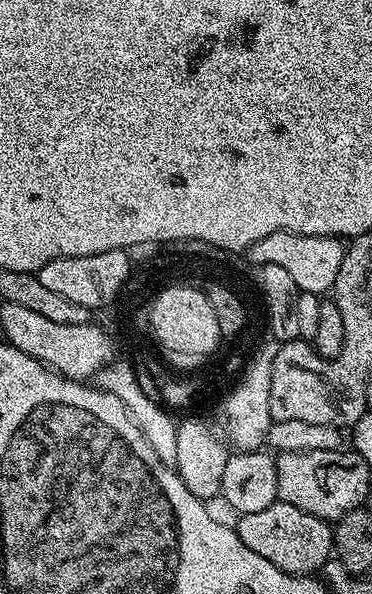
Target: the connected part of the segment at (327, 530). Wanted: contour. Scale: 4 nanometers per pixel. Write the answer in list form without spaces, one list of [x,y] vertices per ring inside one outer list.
[[[275,502],[265,510],[255,510],[252,514],[241,513],[237,519],[236,531],[240,542],[288,574],[308,576],[317,573],[317,568],[324,567],[326,559],[331,559],[334,551],[333,527],[312,514],[304,514],[304,510],[296,506]]]

